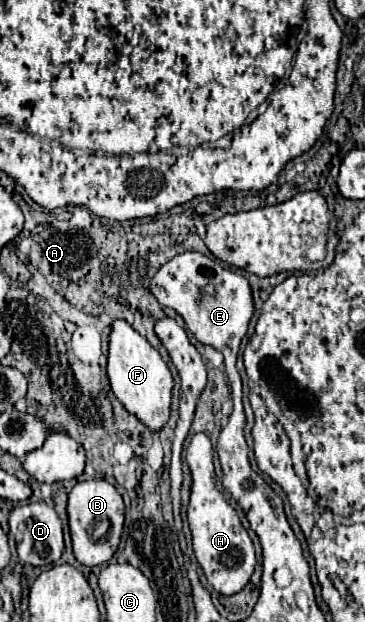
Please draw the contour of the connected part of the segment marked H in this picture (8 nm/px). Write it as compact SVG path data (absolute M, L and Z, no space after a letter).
M203 432L195 434L187 446L187 464L193 476L187 518L189 518L191 536L193 536L193 552L197 556L197 562L203 568L207 582L219 594L231 596L241 592L249 582L255 568L255 548L237 512L227 504L227 500L215 486L215 472L213 472L211 458L213 458L213 450L211 450L209 438Z

